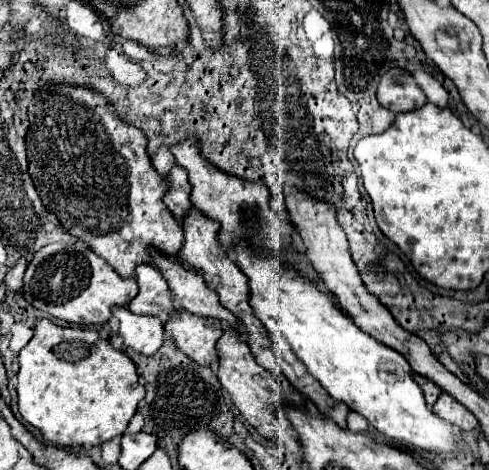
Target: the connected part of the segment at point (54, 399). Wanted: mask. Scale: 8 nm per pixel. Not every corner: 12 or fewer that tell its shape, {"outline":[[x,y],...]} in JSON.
{"outline":[[37,321],[21,417],[57,447],[121,437],[145,397],[97,331]]}

